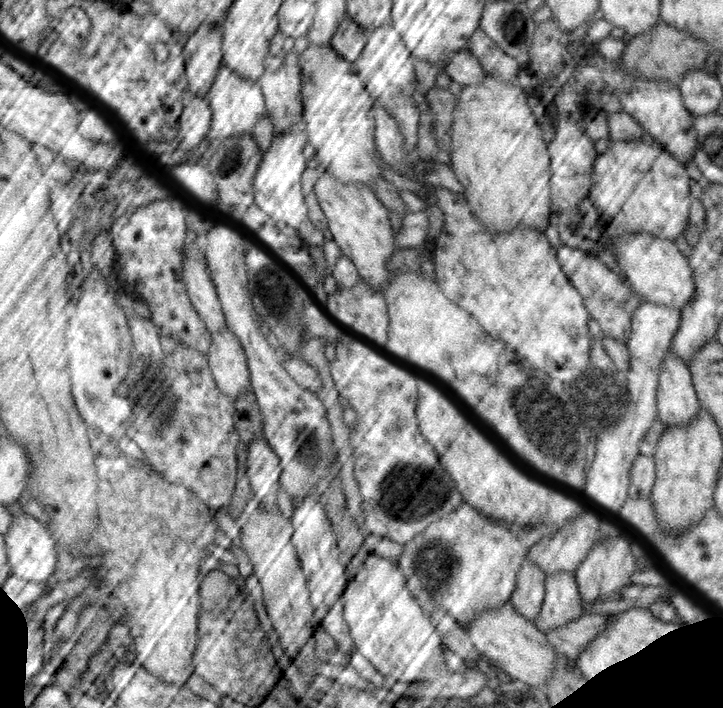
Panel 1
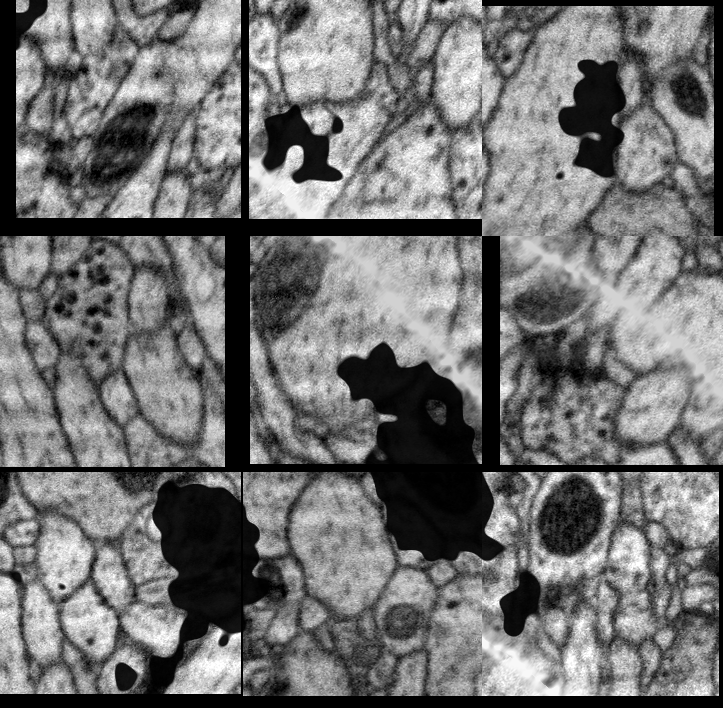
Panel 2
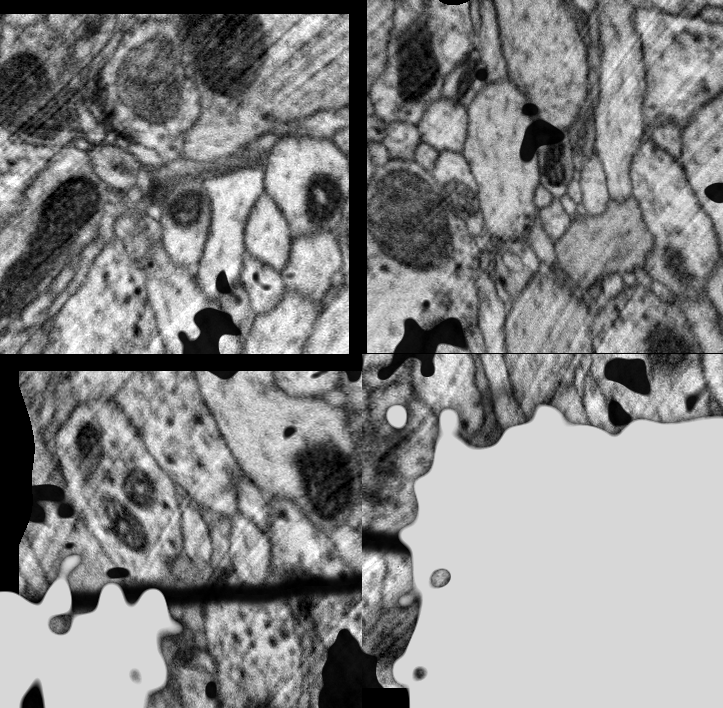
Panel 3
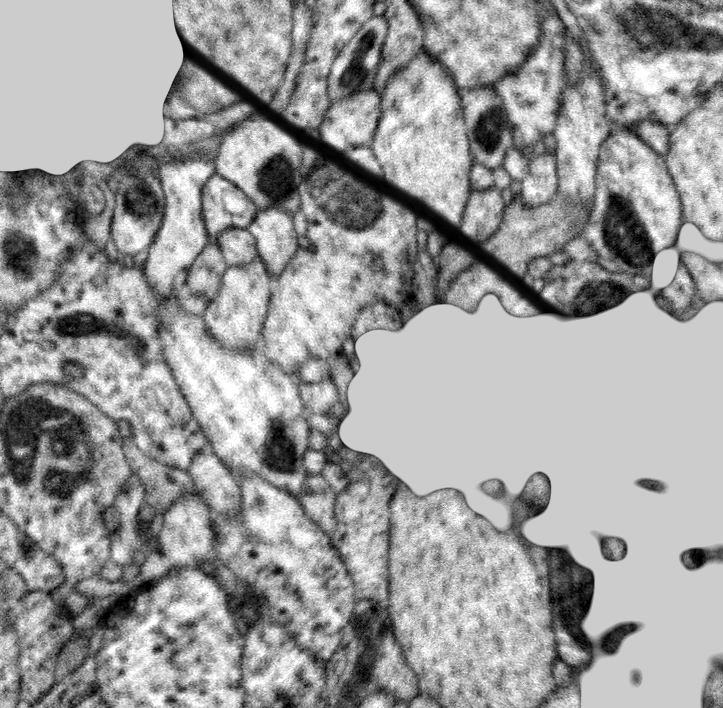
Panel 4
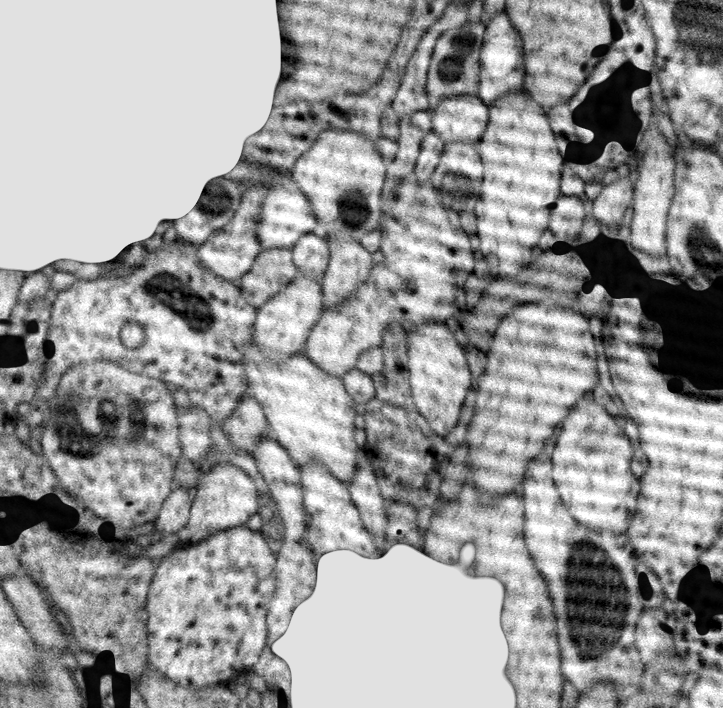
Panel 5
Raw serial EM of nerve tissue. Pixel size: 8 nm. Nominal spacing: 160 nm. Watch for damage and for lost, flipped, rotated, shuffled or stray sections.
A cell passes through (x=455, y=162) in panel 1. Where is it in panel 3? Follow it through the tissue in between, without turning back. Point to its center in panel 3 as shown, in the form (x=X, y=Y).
(x=548, y=345)

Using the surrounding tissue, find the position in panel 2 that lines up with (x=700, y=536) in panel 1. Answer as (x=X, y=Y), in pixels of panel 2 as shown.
(x=148, y=413)

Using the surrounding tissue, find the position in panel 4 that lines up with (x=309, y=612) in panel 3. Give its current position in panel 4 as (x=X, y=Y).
(x=254, y=613)

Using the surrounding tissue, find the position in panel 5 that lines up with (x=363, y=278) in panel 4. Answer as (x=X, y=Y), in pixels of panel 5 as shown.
(x=426, y=290)

